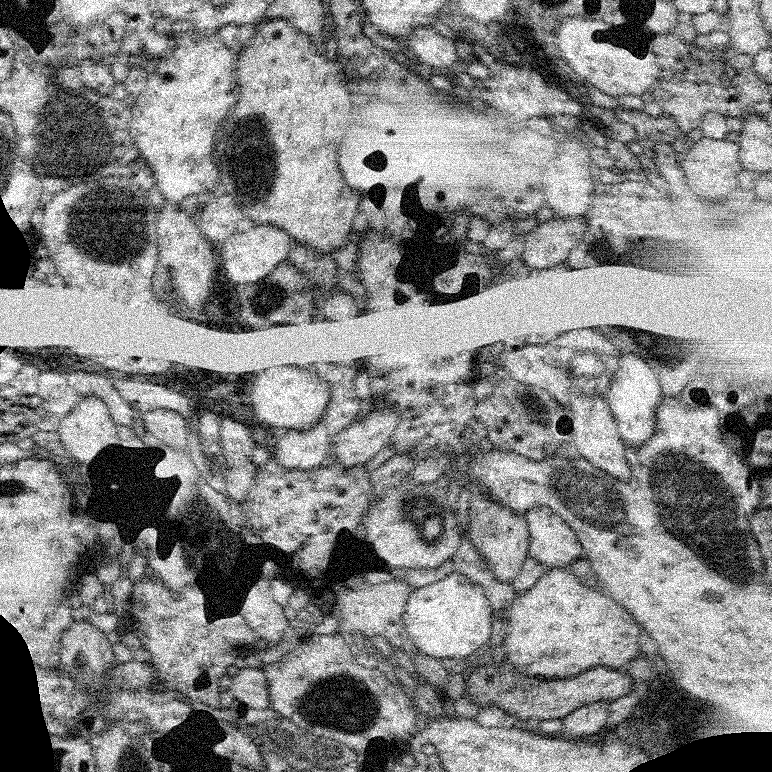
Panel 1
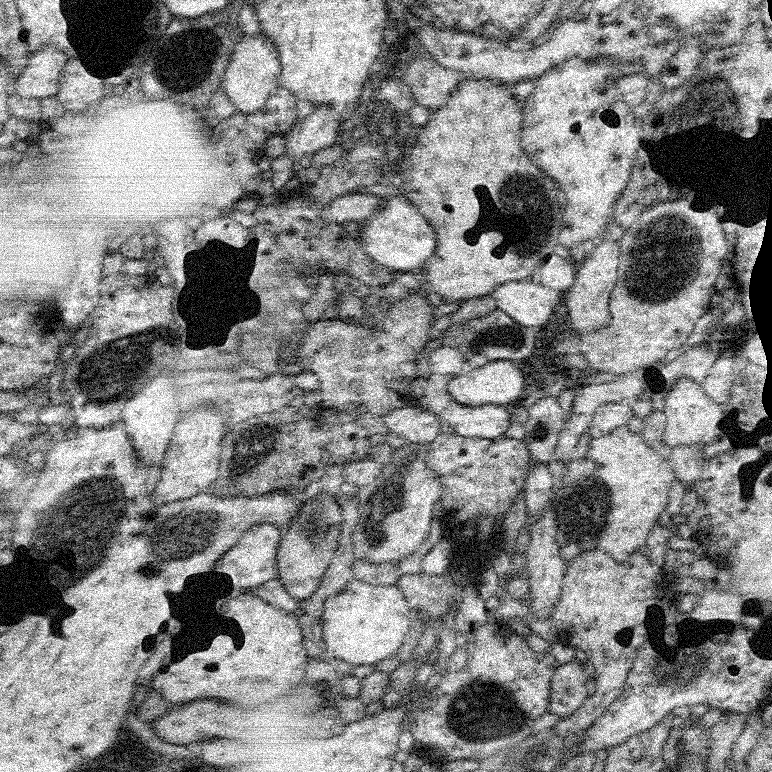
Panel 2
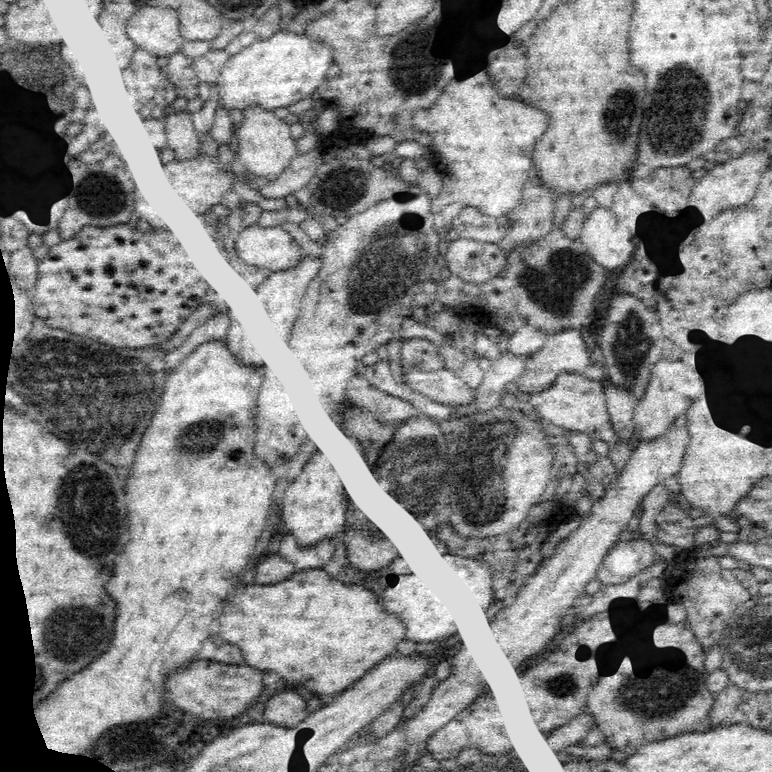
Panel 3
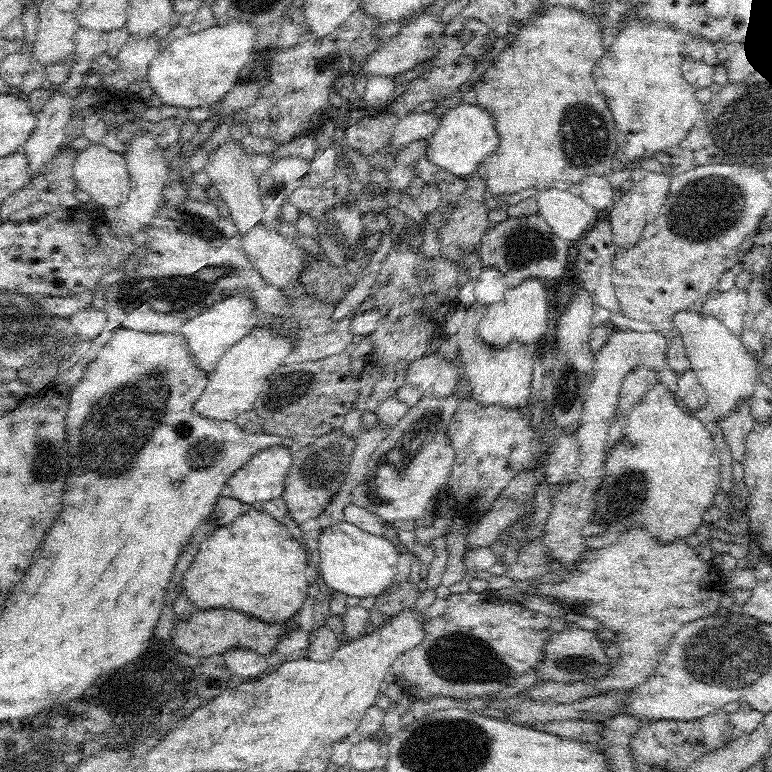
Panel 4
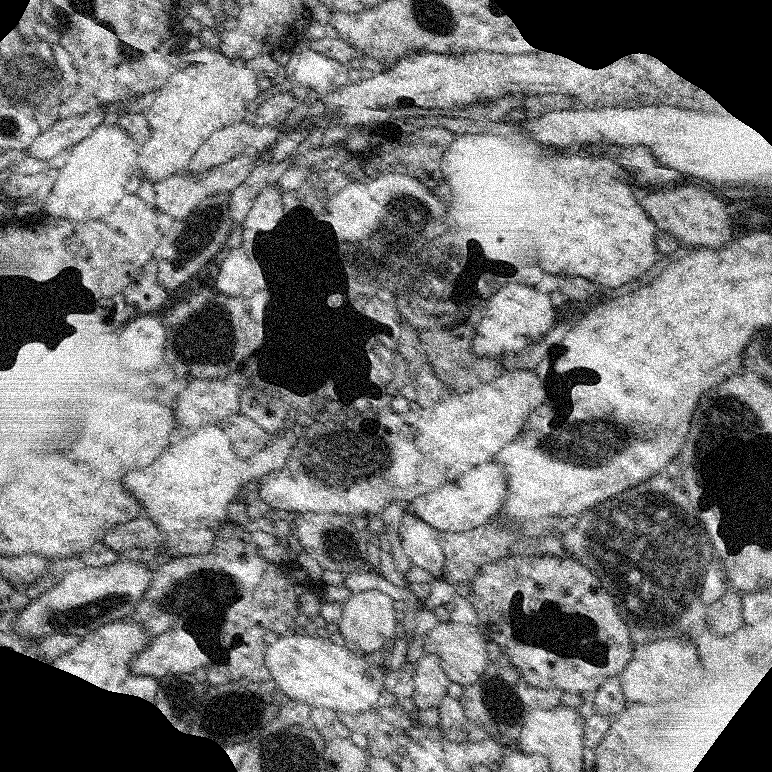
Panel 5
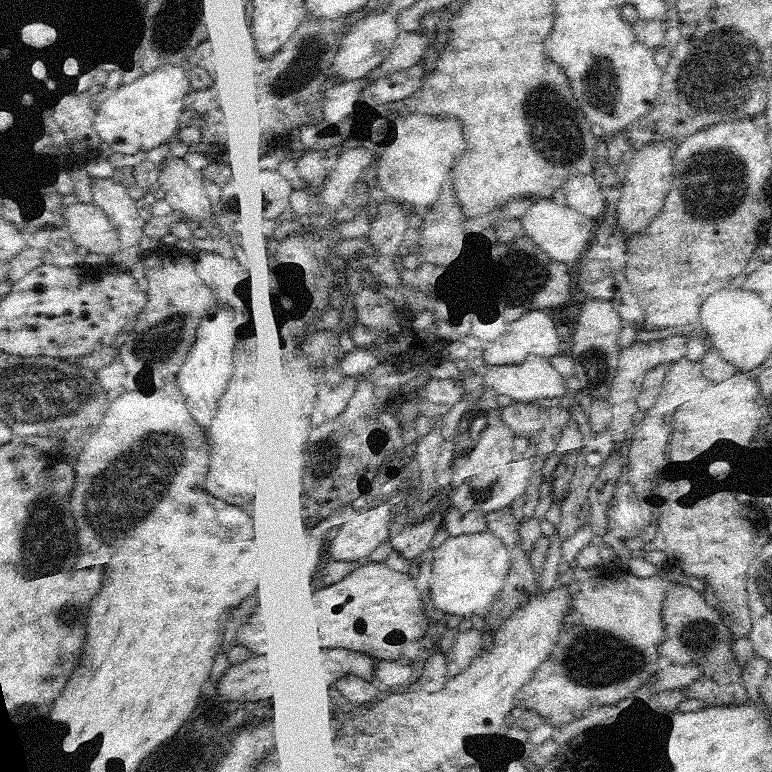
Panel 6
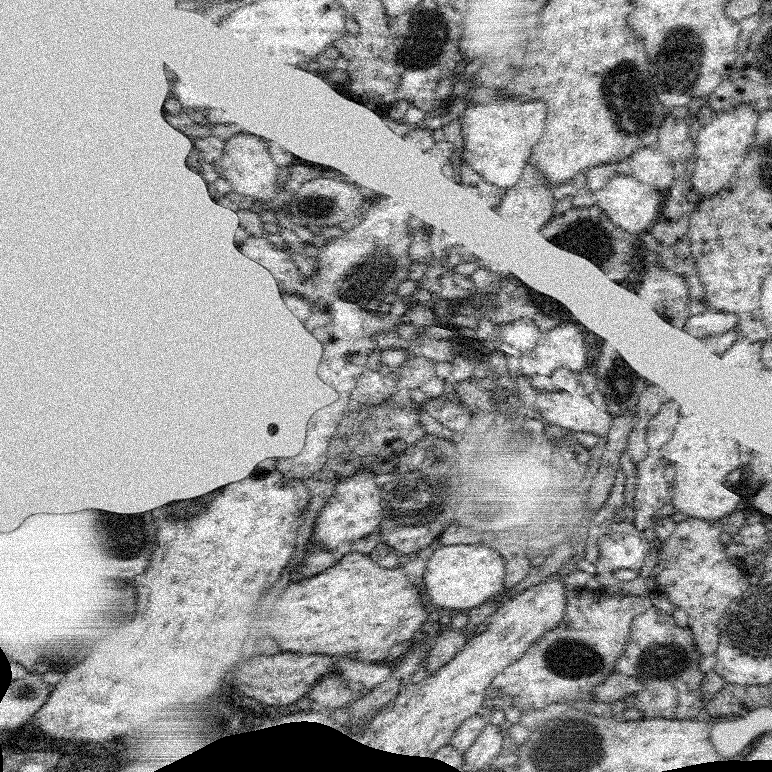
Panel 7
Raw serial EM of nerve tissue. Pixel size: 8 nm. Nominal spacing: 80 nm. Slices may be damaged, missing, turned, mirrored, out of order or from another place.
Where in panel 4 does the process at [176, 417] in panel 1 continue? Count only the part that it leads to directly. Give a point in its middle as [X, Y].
[636, 384]

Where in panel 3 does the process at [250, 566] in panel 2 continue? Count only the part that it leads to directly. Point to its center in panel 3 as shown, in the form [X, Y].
[314, 508]

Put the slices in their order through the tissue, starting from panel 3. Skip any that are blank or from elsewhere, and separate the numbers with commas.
3, 5, 7, 6, 4, 2, 1

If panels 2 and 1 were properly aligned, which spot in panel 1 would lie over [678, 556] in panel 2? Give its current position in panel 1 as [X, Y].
[118, 572]

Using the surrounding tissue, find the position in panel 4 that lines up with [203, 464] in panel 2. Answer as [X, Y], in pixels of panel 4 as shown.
[239, 393]

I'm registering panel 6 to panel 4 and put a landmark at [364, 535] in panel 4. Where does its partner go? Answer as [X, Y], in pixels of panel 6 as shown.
[471, 541]

